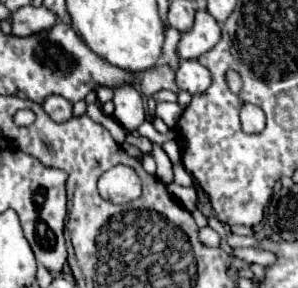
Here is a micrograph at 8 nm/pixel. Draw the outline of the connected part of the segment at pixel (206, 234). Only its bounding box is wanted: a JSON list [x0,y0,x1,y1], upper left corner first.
[200,227,220,247]

